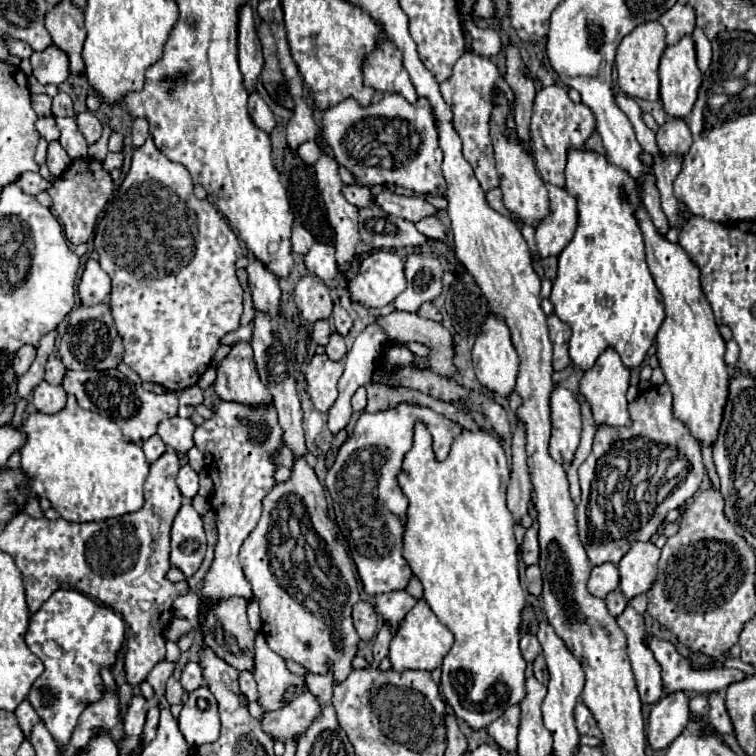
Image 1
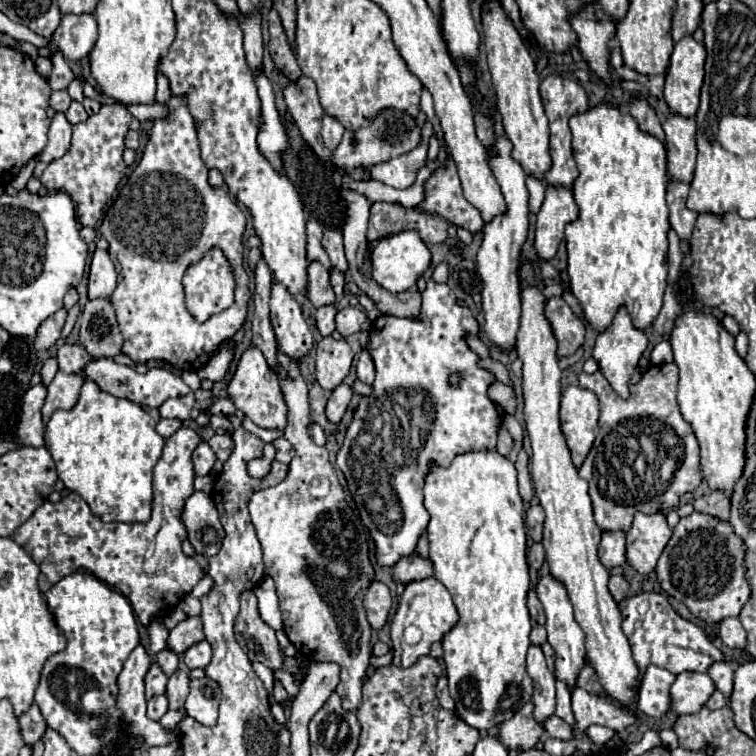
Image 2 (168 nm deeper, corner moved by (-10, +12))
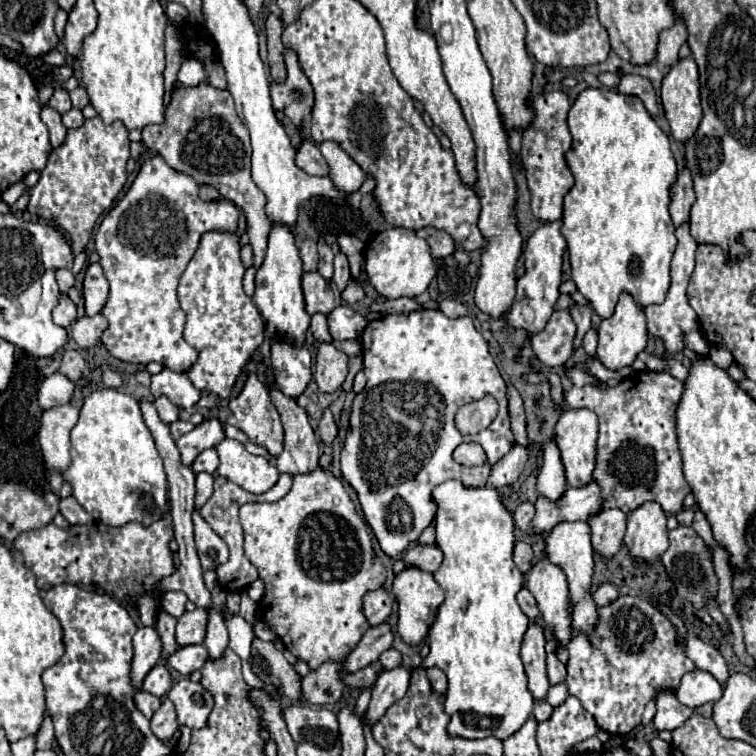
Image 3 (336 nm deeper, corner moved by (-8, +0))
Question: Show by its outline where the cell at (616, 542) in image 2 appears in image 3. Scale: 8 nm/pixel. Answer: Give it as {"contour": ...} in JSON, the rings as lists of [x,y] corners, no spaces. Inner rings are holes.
{"contour":[[[610,508],[598,512],[588,520],[592,530],[592,546],[604,558],[610,558],[620,550],[626,532],[626,518],[628,516],[622,510]]]}

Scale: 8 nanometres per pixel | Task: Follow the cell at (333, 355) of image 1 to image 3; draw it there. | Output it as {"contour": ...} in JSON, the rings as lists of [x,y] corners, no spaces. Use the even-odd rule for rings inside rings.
{"contour":[[[344,304],[336,306],[328,314],[328,326],[330,326],[332,340],[354,340],[364,330],[366,324],[368,320],[364,316],[360,316],[356,310]]]}

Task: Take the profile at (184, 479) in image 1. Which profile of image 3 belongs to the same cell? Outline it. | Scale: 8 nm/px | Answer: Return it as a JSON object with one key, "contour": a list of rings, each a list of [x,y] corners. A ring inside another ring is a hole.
{"contour":[[[208,448],[208,450],[198,454],[198,458],[192,464],[192,470],[194,472],[210,472],[210,474],[214,474],[218,470],[218,464],[220,464],[220,460],[218,460],[216,450]]]}

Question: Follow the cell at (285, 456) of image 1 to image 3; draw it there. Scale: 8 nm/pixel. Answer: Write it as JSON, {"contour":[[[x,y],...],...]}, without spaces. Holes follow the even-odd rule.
{"contour":[[[224,438],[216,450],[220,456],[218,474],[252,494],[268,492],[280,478],[280,472],[272,460],[250,454],[238,440]]]}

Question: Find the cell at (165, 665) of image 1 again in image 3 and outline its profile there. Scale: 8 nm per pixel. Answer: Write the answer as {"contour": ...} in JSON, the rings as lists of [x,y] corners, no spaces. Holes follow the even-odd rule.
{"contour":[[[196,608],[192,612],[184,612],[176,624],[178,646],[202,644],[204,636],[206,636],[206,624],[208,624],[208,610],[206,608]]]}

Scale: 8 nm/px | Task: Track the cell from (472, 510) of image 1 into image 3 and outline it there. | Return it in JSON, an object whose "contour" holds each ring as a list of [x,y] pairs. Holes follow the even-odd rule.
{"contour":[[[448,480],[440,486],[434,488],[434,500],[438,504],[438,512],[436,512],[436,544],[442,548],[444,552],[444,560],[440,564],[440,568],[434,572],[436,582],[444,588],[446,592],[446,600],[444,604],[440,604],[438,612],[436,612],[436,620],[428,632],[428,646],[430,646],[430,654],[422,660],[422,666],[438,666],[446,678],[448,678],[448,692],[446,692],[446,712],[450,714],[450,722],[448,722],[448,734],[450,736],[458,736],[458,738],[486,738],[486,736],[496,736],[500,740],[506,740],[508,736],[512,736],[516,730],[520,730],[520,726],[530,718],[532,714],[532,694],[528,692],[528,678],[524,676],[524,664],[520,660],[520,644],[524,638],[524,632],[528,628],[528,616],[524,616],[524,612],[520,610],[518,602],[516,602],[516,592],[522,588],[524,580],[522,580],[522,572],[516,568],[514,560],[512,560],[512,550],[514,550],[514,518],[512,514],[504,508],[500,494],[496,488],[476,488],[476,490],[468,490],[466,486],[462,486],[462,482],[458,480]]]}

